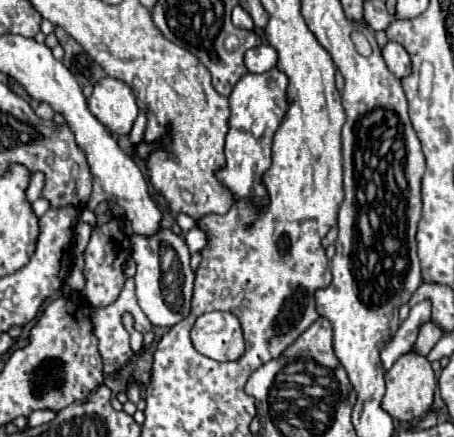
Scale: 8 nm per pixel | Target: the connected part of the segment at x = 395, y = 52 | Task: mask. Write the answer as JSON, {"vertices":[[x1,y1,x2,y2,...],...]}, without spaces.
{"vertices":[[389,41,383,47,383,59,387,63,387,67,401,79,409,73,409,53,405,51,405,47,401,43]]}

